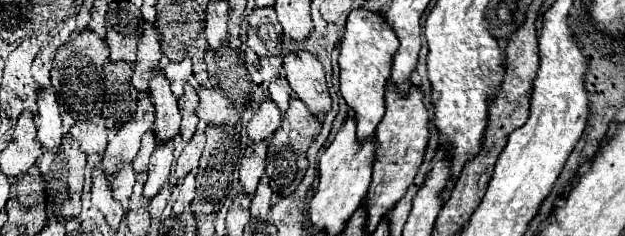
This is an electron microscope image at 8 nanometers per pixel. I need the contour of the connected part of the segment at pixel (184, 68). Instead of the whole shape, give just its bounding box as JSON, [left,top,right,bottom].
[166,57,192,97]

